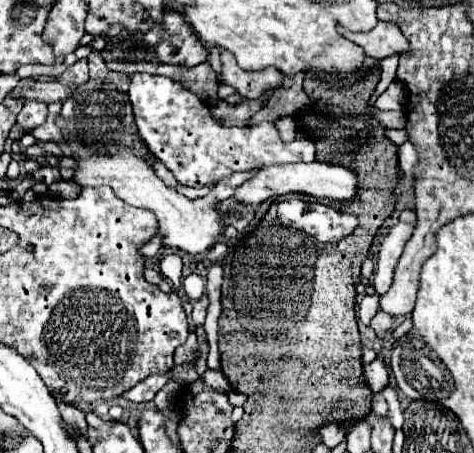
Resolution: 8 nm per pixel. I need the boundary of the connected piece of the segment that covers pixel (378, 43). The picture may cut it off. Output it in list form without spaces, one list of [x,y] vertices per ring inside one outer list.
[[[379,22],[369,32],[349,32],[347,28],[341,28],[341,34],[345,34],[347,40],[361,46],[365,54],[375,60],[383,60],[395,52],[401,54],[409,48],[399,26],[393,22]]]

